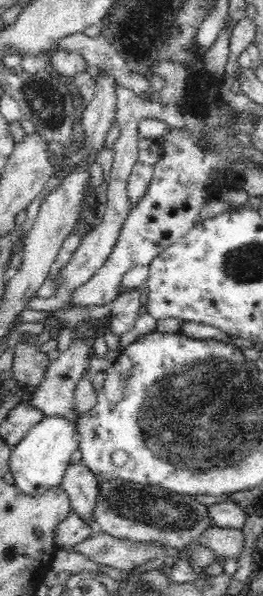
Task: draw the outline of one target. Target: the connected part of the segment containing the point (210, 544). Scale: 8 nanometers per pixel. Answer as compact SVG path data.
M212 525L196 541L215 552L217 559L237 560L245 548L245 534L239 528L221 528Z

